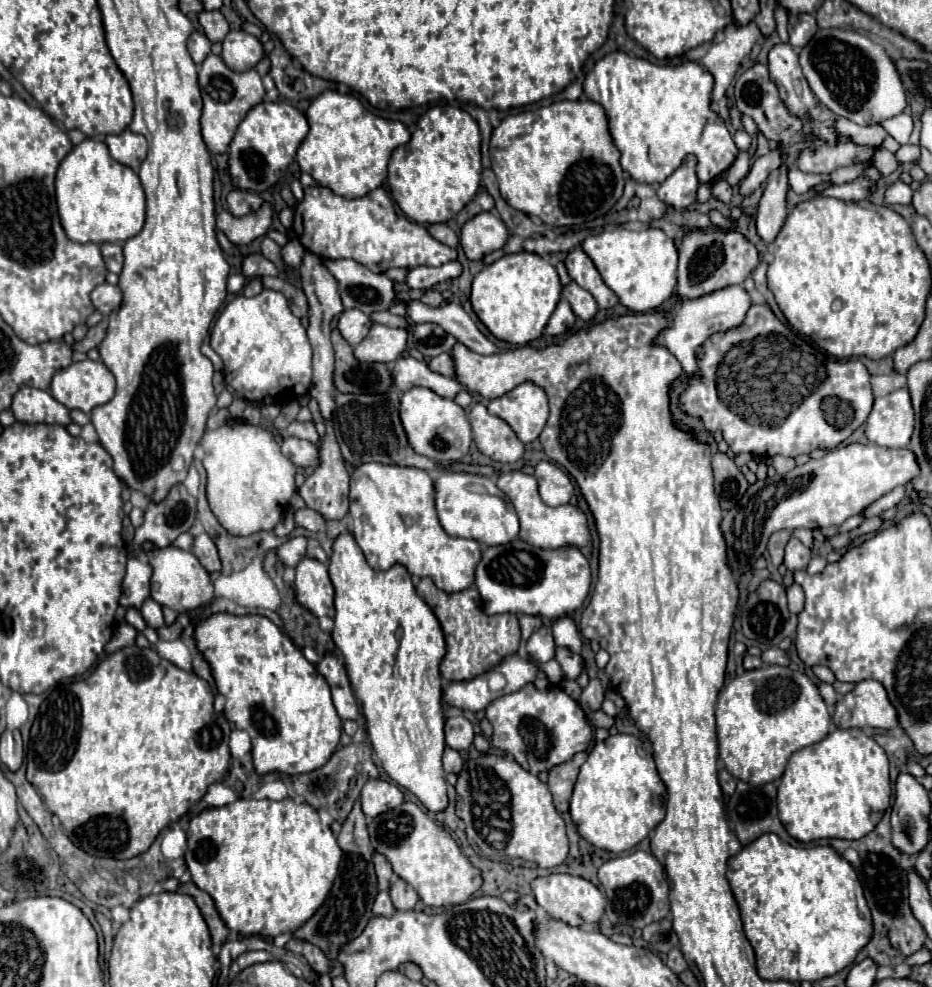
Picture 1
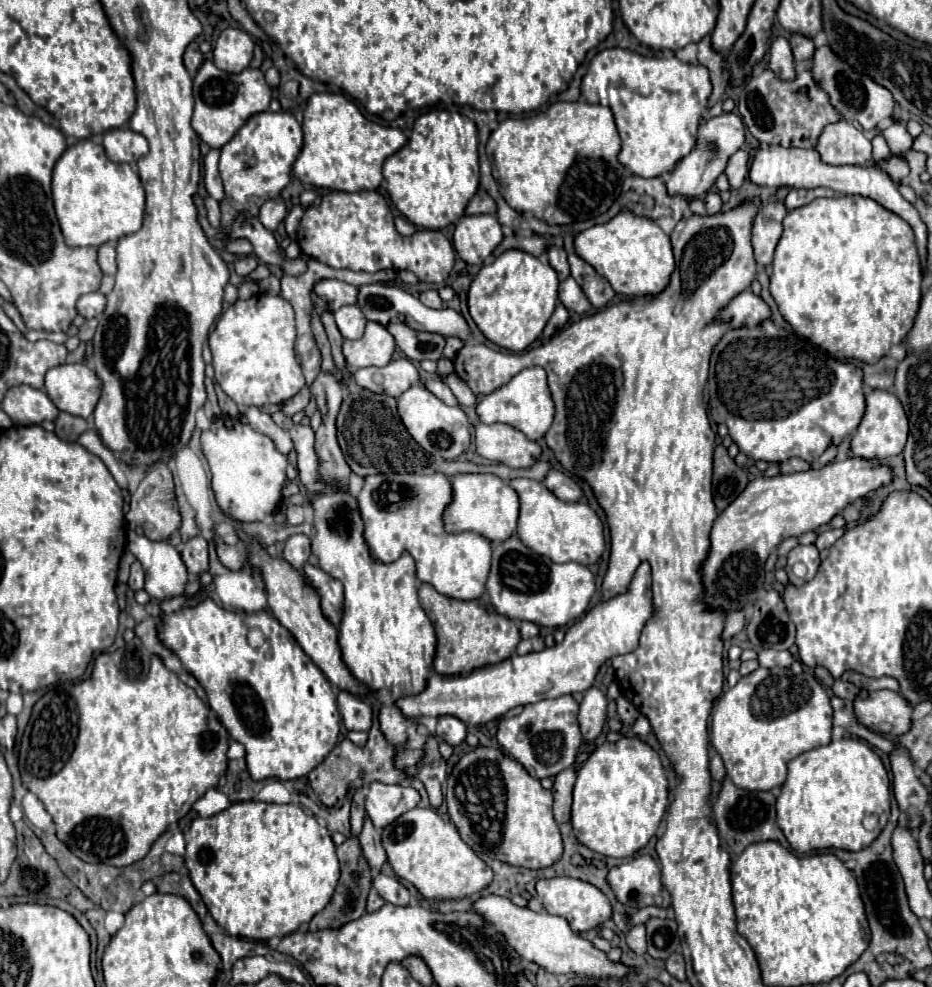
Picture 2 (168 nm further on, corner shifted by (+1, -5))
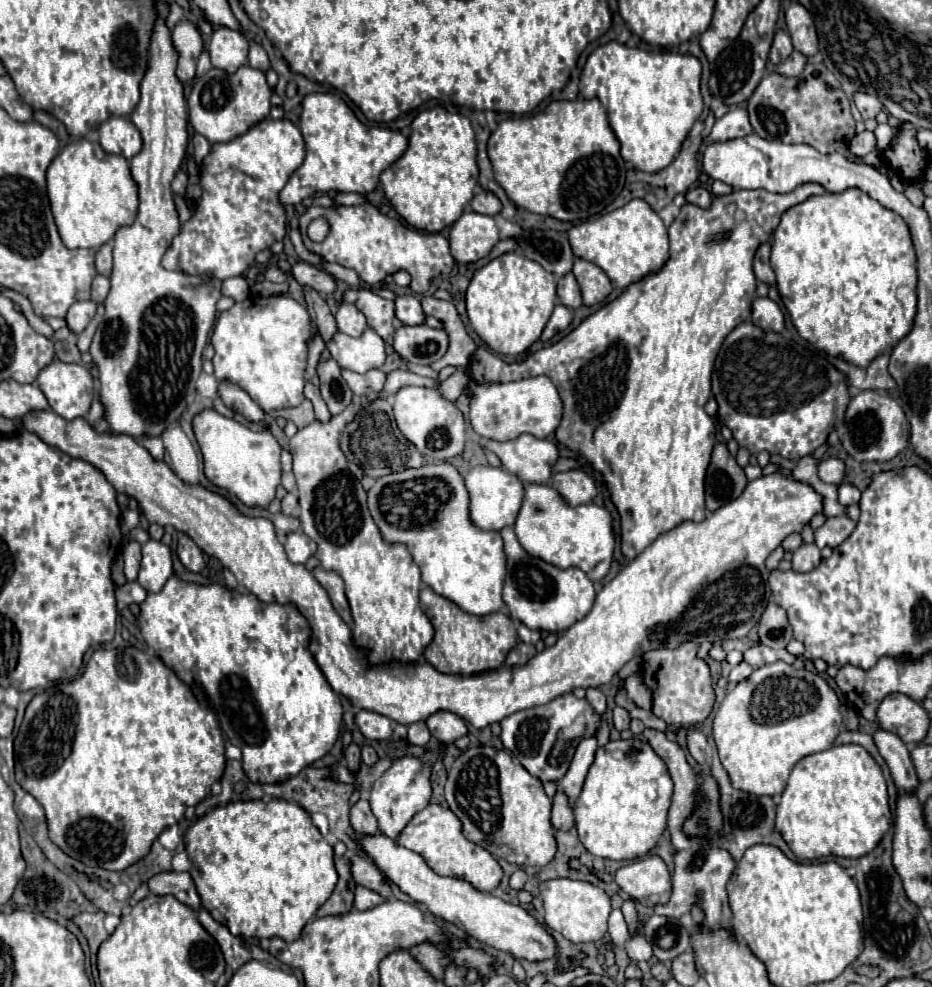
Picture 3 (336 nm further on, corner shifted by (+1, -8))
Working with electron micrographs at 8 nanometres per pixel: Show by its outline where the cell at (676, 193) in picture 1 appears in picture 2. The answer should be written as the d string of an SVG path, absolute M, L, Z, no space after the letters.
M723 113L719 117L711 117L709 121L705 121L699 127L695 147L691 149L691 153L687 157L683 157L679 167L669 175L667 191L671 195L685 195L685 197L701 197L701 195L705 195L715 185L717 177L725 171L727 159L735 151L739 151L743 147L743 143L745 143L745 125L743 125L739 115Z

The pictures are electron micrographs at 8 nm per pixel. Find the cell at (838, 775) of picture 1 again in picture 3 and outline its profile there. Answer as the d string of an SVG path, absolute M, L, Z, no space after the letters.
M843 744L805 756L795 764L777 806L775 824L797 858L815 860L829 854L841 858L869 854L890 828L891 821L881 768L863 746Z

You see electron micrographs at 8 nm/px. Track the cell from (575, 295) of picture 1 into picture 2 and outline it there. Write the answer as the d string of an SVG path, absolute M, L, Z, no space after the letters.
M567 277L565 281L559 283L559 301L575 313L587 313L591 309L589 299L583 295L581 287L575 283L573 277Z

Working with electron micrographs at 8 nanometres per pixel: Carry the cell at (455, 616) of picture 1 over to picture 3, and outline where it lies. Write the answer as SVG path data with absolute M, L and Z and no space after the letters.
M429 586L421 590L421 610L427 614L435 628L435 638L425 650L427 662L443 674L479 674L485 670L499 668L511 648L517 644L517 628L513 620L503 612L491 612L485 616L475 616L463 612L451 600L435 594Z

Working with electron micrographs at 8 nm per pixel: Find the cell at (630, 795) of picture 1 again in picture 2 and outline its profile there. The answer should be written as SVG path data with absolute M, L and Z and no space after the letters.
M639 737L599 745L577 773L571 823L577 839L607 857L635 855L657 833L669 805L669 781L657 751Z

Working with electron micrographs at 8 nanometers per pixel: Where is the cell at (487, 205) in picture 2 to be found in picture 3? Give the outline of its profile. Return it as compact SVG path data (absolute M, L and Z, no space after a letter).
M479 190L479 192L475 194L475 198L471 200L469 208L471 208L473 212L479 212L479 214L495 216L495 214L501 212L501 202L499 202L499 198L497 198L495 194L491 194L491 192L487 192L487 190Z

